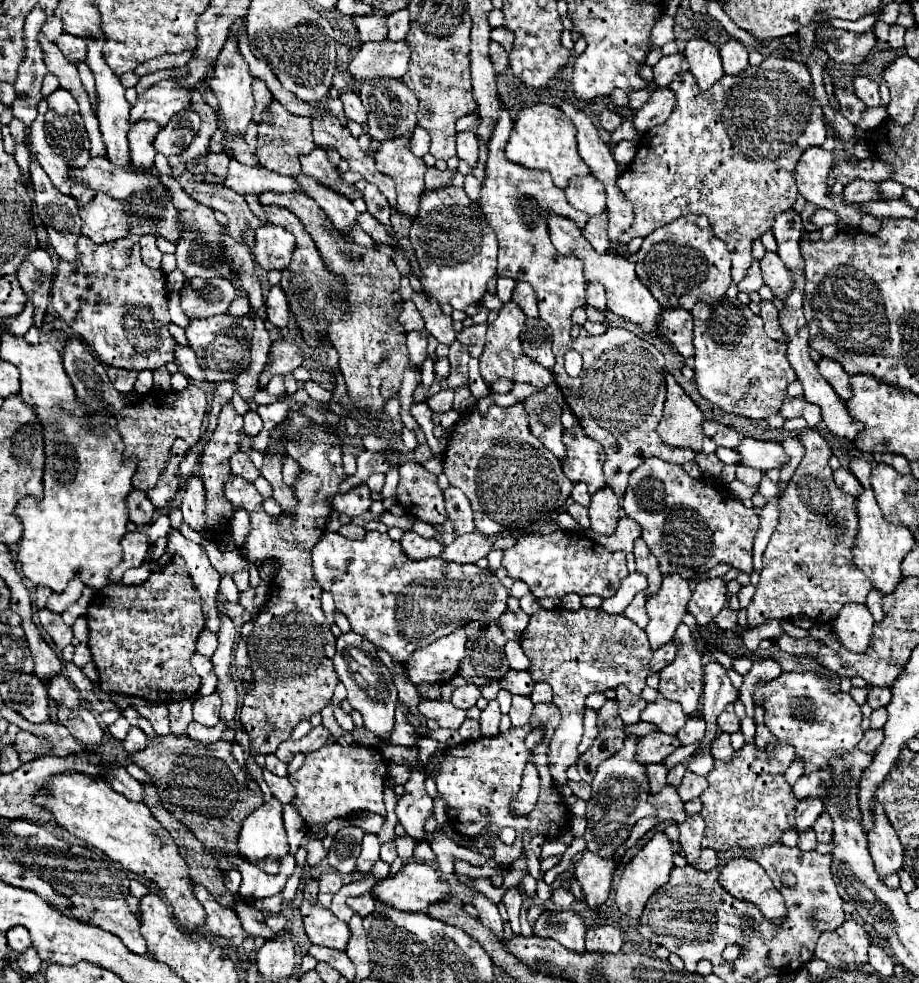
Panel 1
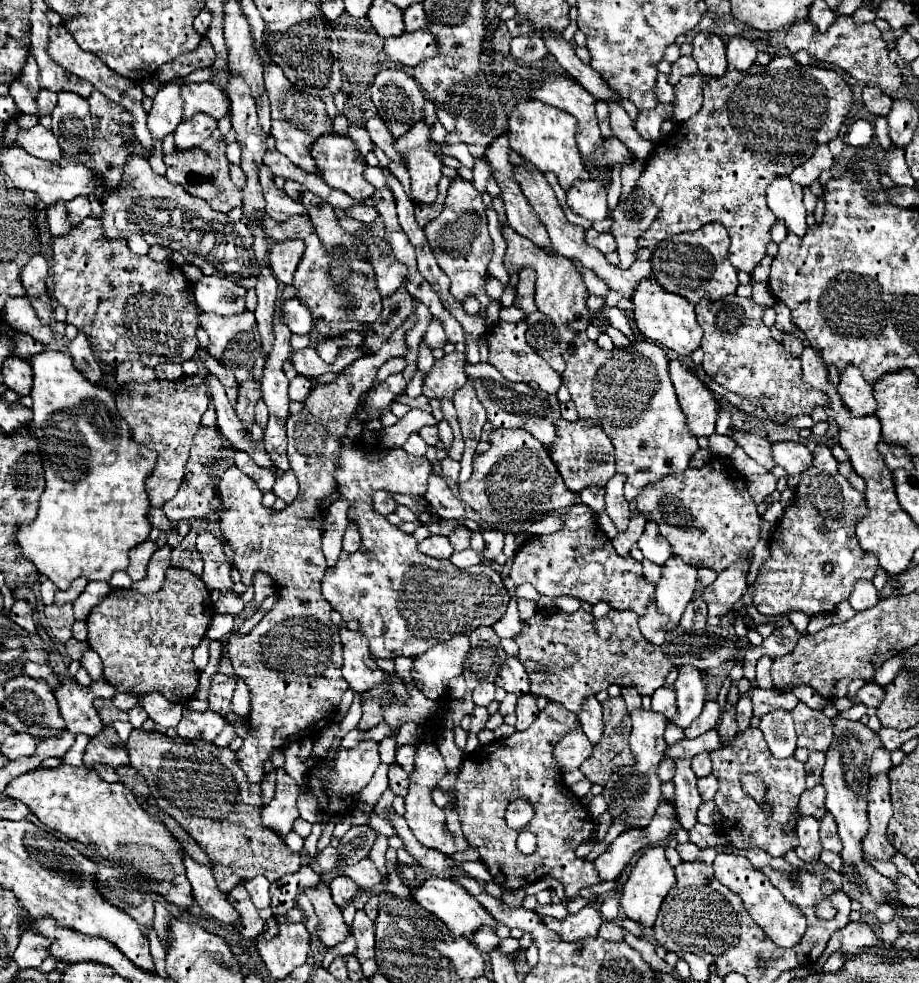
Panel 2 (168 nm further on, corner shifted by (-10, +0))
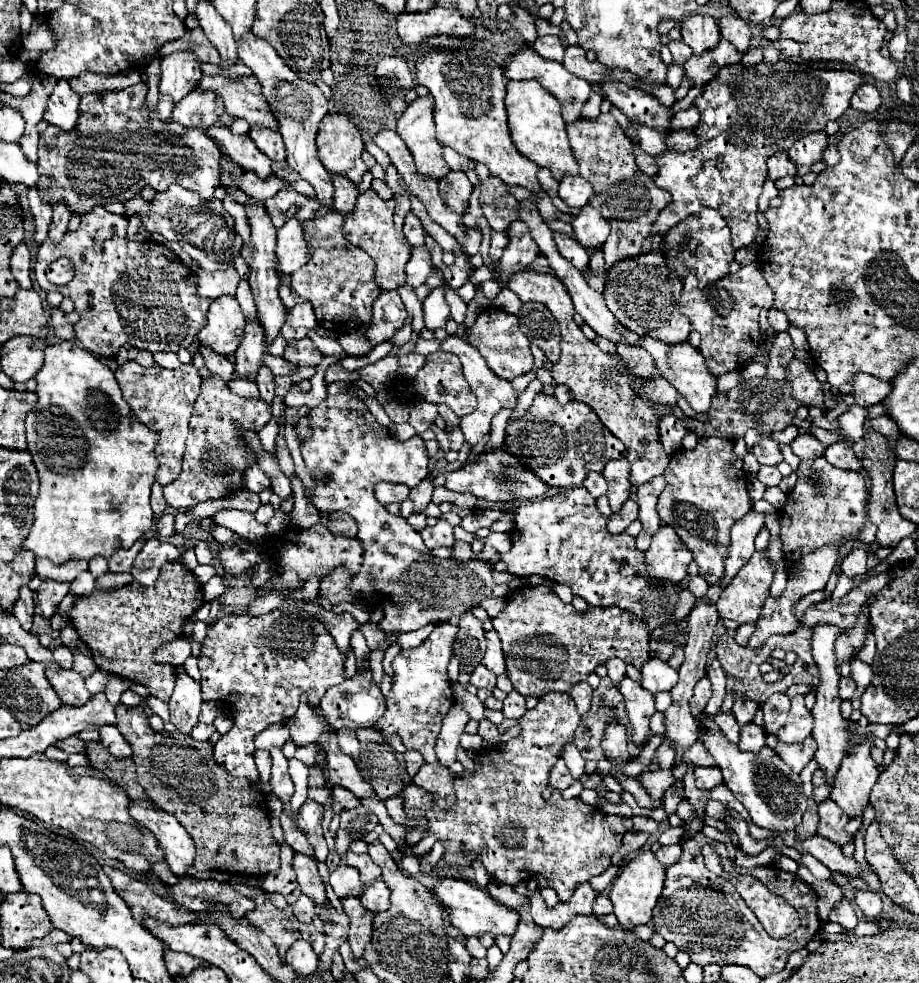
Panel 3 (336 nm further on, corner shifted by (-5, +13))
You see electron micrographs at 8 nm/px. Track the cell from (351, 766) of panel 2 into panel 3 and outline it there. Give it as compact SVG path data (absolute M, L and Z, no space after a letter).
M340 730L336 734L338 734L338 746L340 746L340 750L344 754L352 756L358 762L360 760L360 742L358 742L354 730Z

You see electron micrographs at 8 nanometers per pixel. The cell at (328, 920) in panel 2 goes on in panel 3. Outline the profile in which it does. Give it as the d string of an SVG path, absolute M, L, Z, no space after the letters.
M296 854L292 866L294 866L294 872L296 872L298 884L302 888L302 894L306 894L318 906L326 906L328 898L326 898L324 882L322 882L322 878L318 874L318 868L316 868L316 860L312 856Z

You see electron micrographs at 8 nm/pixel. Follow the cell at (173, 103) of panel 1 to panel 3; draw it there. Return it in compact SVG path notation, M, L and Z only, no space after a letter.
M204 74L196 88L216 92L216 96L224 102L224 110L230 116L244 118L250 126L278 130L278 122L264 102L264 96L260 94L260 84L254 76L234 80L220 74Z

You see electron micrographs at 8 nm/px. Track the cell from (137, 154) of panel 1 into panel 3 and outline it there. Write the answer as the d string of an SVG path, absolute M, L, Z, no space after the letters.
M174 52L162 60L158 90L160 94L170 96L174 102L180 102L180 98L194 90L200 76L200 62L192 52Z

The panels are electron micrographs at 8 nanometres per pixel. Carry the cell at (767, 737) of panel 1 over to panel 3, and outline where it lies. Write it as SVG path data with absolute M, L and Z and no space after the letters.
M840 678L840 698L842 700L848 700L856 694L856 682L852 678Z

